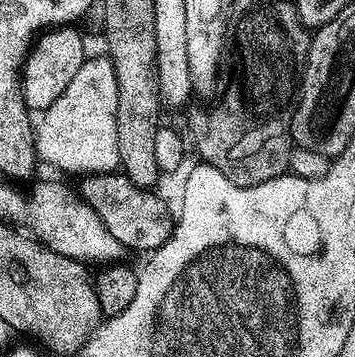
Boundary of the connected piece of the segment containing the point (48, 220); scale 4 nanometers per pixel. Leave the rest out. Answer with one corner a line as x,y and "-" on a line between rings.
41,181
34,187
29,199
29,221
33,224
32,232
42,245
82,263
116,262
117,252
122,252
123,249
88,205
57,181

